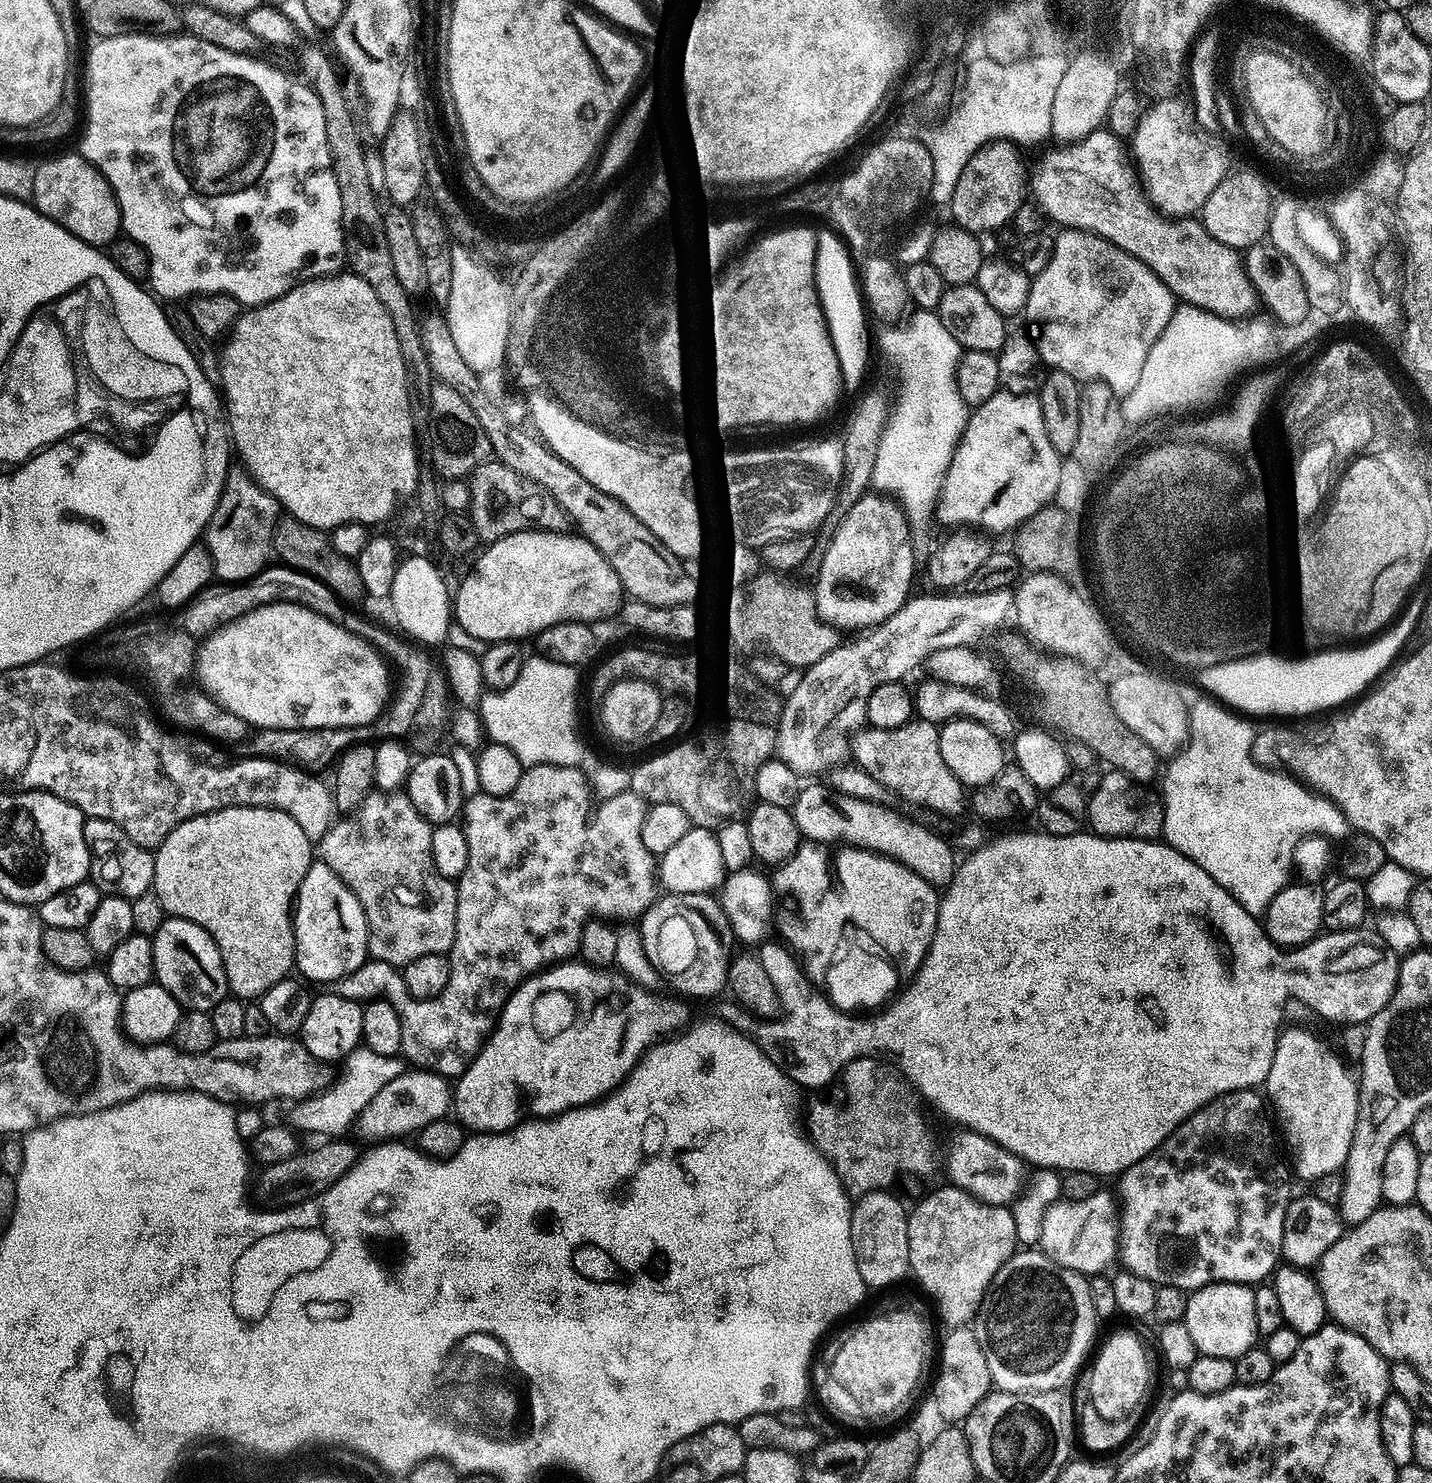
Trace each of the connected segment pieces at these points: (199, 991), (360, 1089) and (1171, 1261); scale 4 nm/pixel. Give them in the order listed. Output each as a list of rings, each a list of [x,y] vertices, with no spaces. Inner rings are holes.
[[[168,916],[150,939],[154,950],[155,983],[170,990],[181,1009],[211,1013],[212,1008],[229,995],[222,954],[214,938],[210,938],[202,926],[186,918]]]
[[[359,1047],[342,1064],[342,1074],[323,1092],[309,1096],[307,1099],[293,1103],[285,1123],[297,1133],[322,1134],[324,1138],[336,1138],[355,1123],[362,1109],[365,1108],[387,1082],[401,1075],[404,1071],[403,1061],[399,1057],[380,1055],[366,1047]]]
[[[1243,1088],[1212,1100],[1202,1110],[1195,1112],[1186,1122],[1179,1124],[1154,1151],[1146,1154],[1146,1158],[1134,1162],[1134,1166],[1121,1172],[1118,1177],[1118,1183],[1120,1183],[1120,1196],[1118,1192],[1119,1263],[1124,1263],[1121,1265],[1127,1271],[1138,1274],[1138,1278],[1146,1278],[1151,1284],[1174,1286],[1185,1290],[1195,1290],[1204,1288],[1207,1284],[1218,1283],[1256,1286],[1267,1281],[1275,1273],[1278,1261],[1281,1259],[1282,1226],[1286,1218],[1288,1202],[1294,1196],[1294,1191],[1292,1192],[1291,1186],[1288,1185],[1290,1168],[1287,1163],[1286,1165],[1280,1164],[1280,1156],[1276,1153],[1276,1140],[1272,1137],[1272,1128],[1274,1132],[1274,1124],[1270,1119],[1265,1097],[1259,1091]]]

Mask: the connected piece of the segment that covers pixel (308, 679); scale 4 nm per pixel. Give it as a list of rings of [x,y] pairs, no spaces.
[[[264,604],[256,608],[253,612],[248,612],[245,616],[240,616],[237,620],[232,620],[224,627],[216,631],[209,632],[199,641],[196,650],[196,661],[194,676],[200,679],[199,687],[207,693],[219,708],[225,712],[234,714],[245,725],[256,730],[265,729],[318,729],[318,728],[338,728],[338,727],[360,727],[371,725],[386,708],[386,699],[390,694],[390,684],[388,688],[389,665],[385,657],[377,652],[367,640],[359,635],[351,636],[349,629],[343,624],[335,624],[327,620],[322,614],[314,614],[314,610],[304,608],[301,604]]]

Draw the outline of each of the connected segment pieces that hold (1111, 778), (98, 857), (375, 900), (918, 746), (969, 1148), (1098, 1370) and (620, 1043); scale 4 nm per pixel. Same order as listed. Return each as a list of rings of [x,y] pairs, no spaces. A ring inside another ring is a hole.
[[[1108,770],[1103,773],[1098,786],[1091,789],[1088,796],[1087,827],[1095,835],[1106,836],[1118,840],[1156,840],[1164,830],[1164,806],[1159,795],[1151,792],[1151,787],[1130,779],[1125,772]]]
[[[97,816],[85,819],[84,837],[92,855],[91,883],[100,887],[101,893],[110,896],[124,896],[137,900],[142,894],[152,892],[154,882],[154,855],[149,849],[138,846],[122,826]]]
[[[373,790],[369,792],[368,797],[360,804],[359,808],[345,816],[348,816],[345,820],[337,819],[332,828],[326,830],[326,834],[319,840],[318,856],[322,863],[330,866],[330,870],[334,870],[334,874],[338,874],[338,878],[342,878],[342,882],[346,882],[346,886],[352,891],[354,898],[358,898],[368,923],[369,957],[393,966],[403,966],[414,962],[414,958],[422,958],[422,954],[447,954],[451,952],[454,942],[454,926],[456,925],[456,884],[442,878],[442,874],[438,874],[438,870],[434,866],[434,858],[430,850],[433,825],[418,814],[418,810],[412,805],[410,798],[400,790]]]
[[[913,718],[898,728],[867,727],[855,741],[854,758],[862,771],[897,797],[920,808],[928,807],[940,816],[960,816],[964,808],[966,812],[966,789],[942,758],[940,730],[935,724]]]
[[[967,1130],[957,1133],[948,1144],[948,1176],[952,1179],[949,1181],[987,1204],[1011,1205],[1026,1183],[1024,1161],[982,1134]]]
[[[1116,1332],[1104,1345],[1099,1345],[1092,1369],[1087,1373],[1090,1378],[1090,1398],[1094,1402],[1094,1410],[1102,1414],[1102,1418],[1111,1420],[1127,1420],[1132,1411],[1144,1400],[1148,1392],[1148,1383],[1152,1380],[1152,1372],[1148,1369],[1148,1352],[1144,1344],[1132,1332]]]
[[[562,962],[557,966],[549,967],[537,974],[525,979],[517,987],[508,999],[504,1001],[504,1007],[498,1013],[498,1023],[487,1037],[480,1051],[472,1058],[468,1068],[461,1076],[454,1080],[454,1112],[457,1117],[464,1116],[462,1124],[469,1133],[479,1134],[481,1132],[505,1132],[515,1124],[521,1123],[528,1118],[547,1118],[556,1116],[559,1112],[568,1112],[571,1108],[581,1108],[584,1104],[592,1104],[617,1087],[632,1072],[641,1056],[657,1043],[661,1038],[666,1038],[677,1033],[689,1023],[688,1008],[684,1004],[668,1002],[662,997],[656,996],[655,991],[640,987],[639,983],[622,980],[616,976],[607,976],[607,971],[593,966],[587,962],[572,964],[573,962]]]

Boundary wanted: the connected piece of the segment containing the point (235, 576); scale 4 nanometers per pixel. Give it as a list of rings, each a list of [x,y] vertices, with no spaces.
[[[235,470],[227,473],[224,489],[220,491],[220,501],[210,518],[206,529],[206,547],[212,556],[212,566],[215,575],[224,582],[246,581],[251,576],[257,576],[263,568],[269,567],[273,559],[272,536],[276,533],[276,526],[282,519],[282,509],[268,492],[263,492],[256,485],[256,481],[243,471]]]

